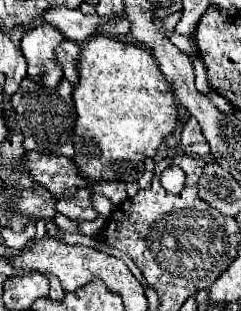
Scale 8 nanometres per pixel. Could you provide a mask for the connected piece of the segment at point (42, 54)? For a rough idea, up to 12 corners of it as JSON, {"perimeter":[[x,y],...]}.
{"perimeter":[[50,24],[24,32],[28,78],[54,88],[62,68],[54,48],[64,36]]}

